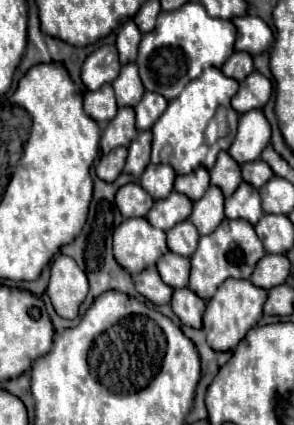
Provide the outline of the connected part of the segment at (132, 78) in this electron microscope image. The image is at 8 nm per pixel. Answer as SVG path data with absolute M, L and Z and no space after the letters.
M128 63L128 67L122 67L120 75L112 83L112 89L116 93L118 107L134 107L142 99L144 85L140 83L134 63Z

